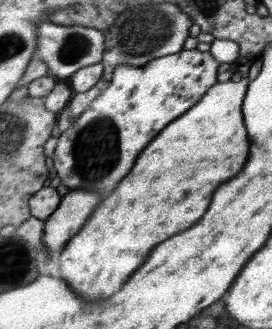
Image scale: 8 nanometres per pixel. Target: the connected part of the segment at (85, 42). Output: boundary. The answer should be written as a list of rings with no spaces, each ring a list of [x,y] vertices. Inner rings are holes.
[[[48,20],[38,23],[37,28],[36,57],[48,65],[50,75],[66,78],[81,70],[82,67],[101,62],[105,50],[104,40],[106,40],[105,34],[101,30],[82,25],[74,25],[73,27],[58,25]]]

